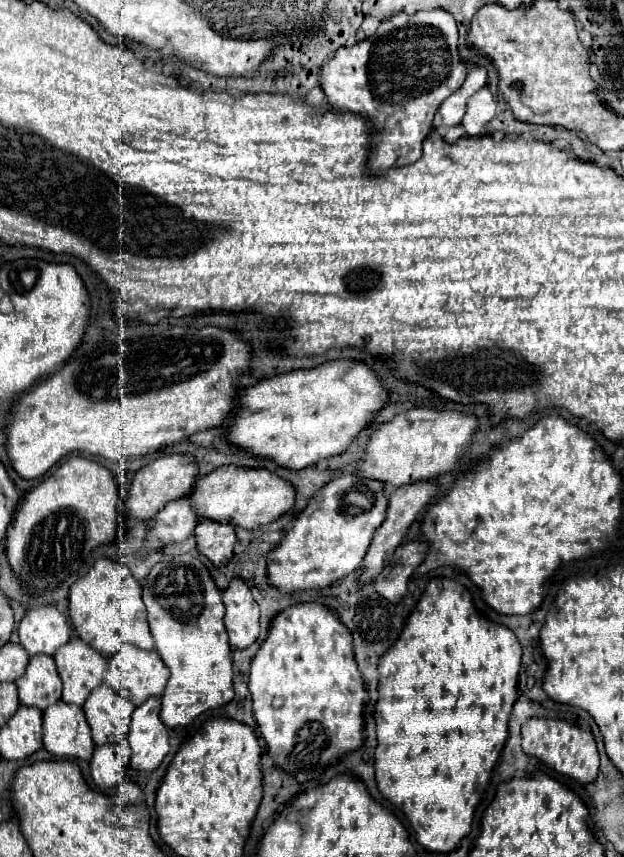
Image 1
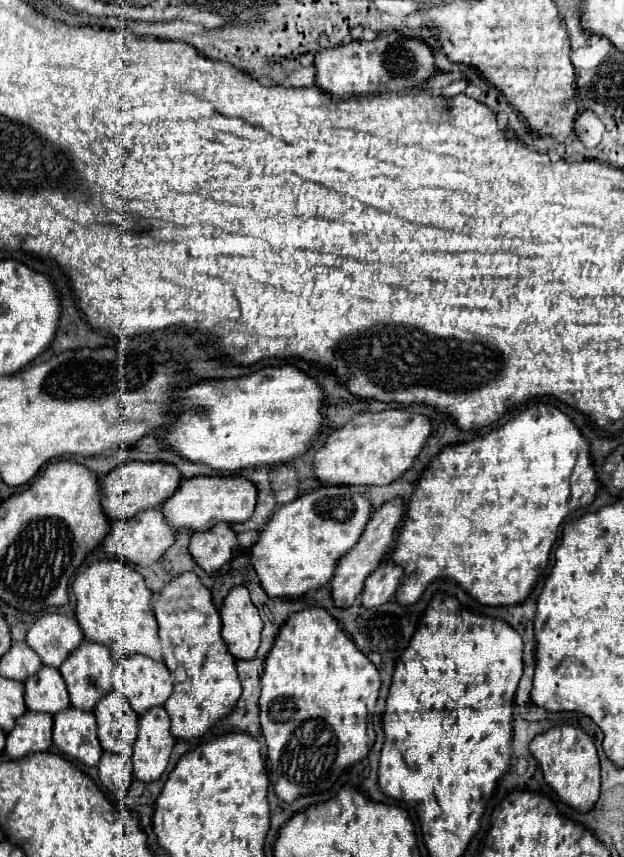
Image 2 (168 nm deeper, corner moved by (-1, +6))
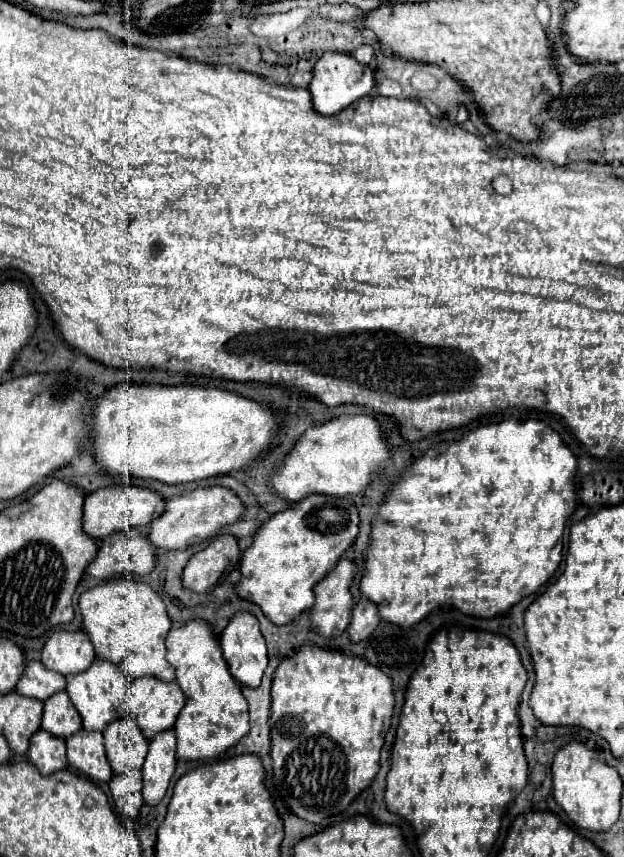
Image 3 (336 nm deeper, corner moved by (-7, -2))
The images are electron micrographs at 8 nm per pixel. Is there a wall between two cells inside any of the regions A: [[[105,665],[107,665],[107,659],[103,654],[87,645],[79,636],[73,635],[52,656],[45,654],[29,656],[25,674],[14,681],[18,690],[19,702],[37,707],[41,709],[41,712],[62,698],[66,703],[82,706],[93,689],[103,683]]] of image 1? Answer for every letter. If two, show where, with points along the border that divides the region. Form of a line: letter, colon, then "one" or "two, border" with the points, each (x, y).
A: two, border (52, 656), (57, 676), (61, 681), (62, 697)

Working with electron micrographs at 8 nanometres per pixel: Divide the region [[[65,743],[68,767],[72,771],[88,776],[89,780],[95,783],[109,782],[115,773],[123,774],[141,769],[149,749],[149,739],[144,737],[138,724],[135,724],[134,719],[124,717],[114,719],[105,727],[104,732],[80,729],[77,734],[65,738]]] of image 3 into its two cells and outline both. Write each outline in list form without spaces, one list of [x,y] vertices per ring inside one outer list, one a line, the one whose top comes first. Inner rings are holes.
[[[114,719],[105,727],[103,738],[114,774],[142,768],[149,749],[149,739],[144,737],[134,719]]]
[[[80,729],[77,734],[65,738],[67,764],[72,771],[88,776],[89,780],[109,782],[115,775],[107,759],[103,732]]]

